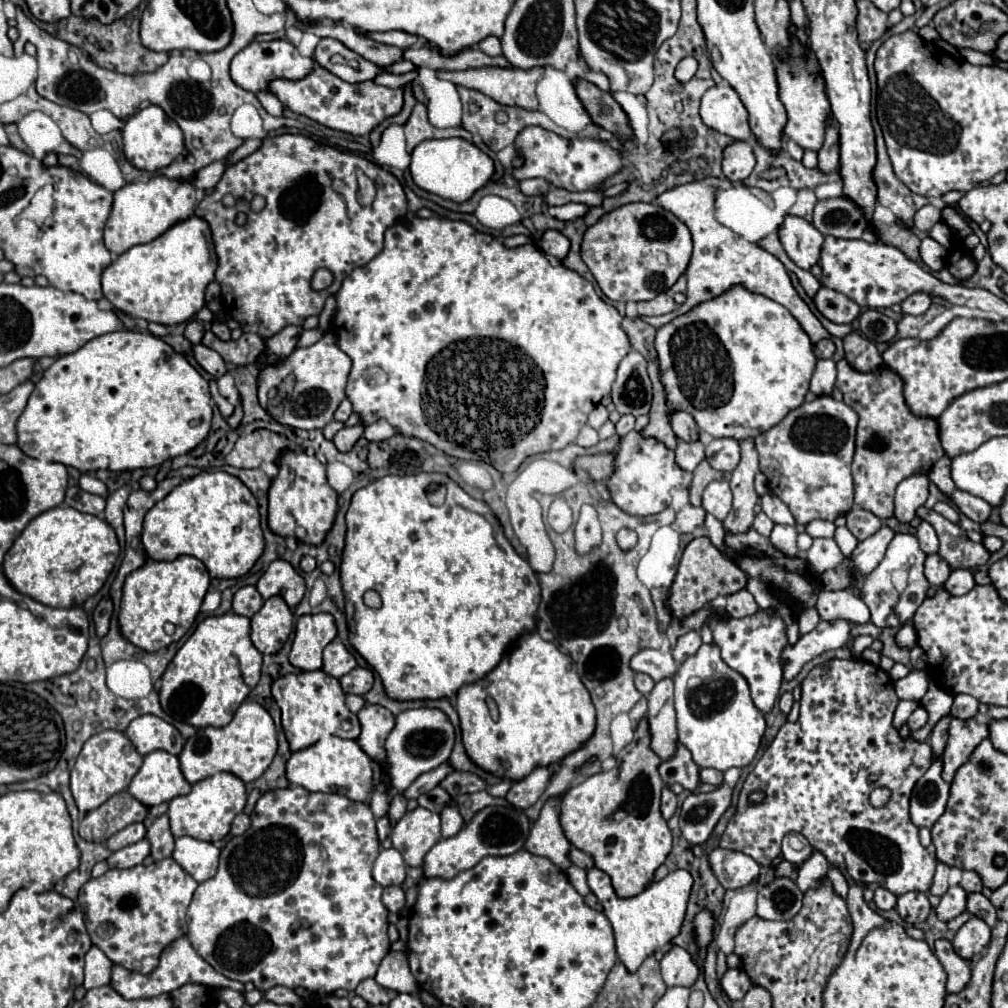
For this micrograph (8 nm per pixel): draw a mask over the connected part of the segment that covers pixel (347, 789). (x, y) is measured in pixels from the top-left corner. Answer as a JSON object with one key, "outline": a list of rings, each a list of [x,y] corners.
{"outline":[[[323,736],[317,744],[293,752],[287,762],[287,780],[295,786],[303,786],[313,792],[337,792],[351,800],[367,802],[373,792],[373,768],[367,754],[355,740],[343,740],[337,736]]]}

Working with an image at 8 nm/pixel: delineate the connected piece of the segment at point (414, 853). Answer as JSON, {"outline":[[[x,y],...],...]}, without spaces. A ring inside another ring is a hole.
{"outline":[[[417,806],[395,824],[393,834],[393,848],[397,848],[407,866],[423,866],[425,854],[441,840],[441,826],[439,814],[429,812]]]}

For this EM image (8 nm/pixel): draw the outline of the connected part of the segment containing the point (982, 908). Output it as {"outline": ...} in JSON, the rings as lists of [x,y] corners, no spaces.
{"outline":[[[979,892],[969,894],[969,898],[967,898],[967,910],[969,910],[973,916],[983,918],[991,928],[995,928],[995,924],[997,924],[995,906],[993,906],[993,904],[989,902],[989,898],[985,898],[983,894],[979,894]]]}

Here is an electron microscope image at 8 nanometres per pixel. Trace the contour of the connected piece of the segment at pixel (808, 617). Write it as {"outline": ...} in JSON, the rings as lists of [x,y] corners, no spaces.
{"outline":[[[805,608],[799,614],[799,634],[807,634],[809,630],[813,630],[817,624],[821,622],[821,616],[815,608]]]}

